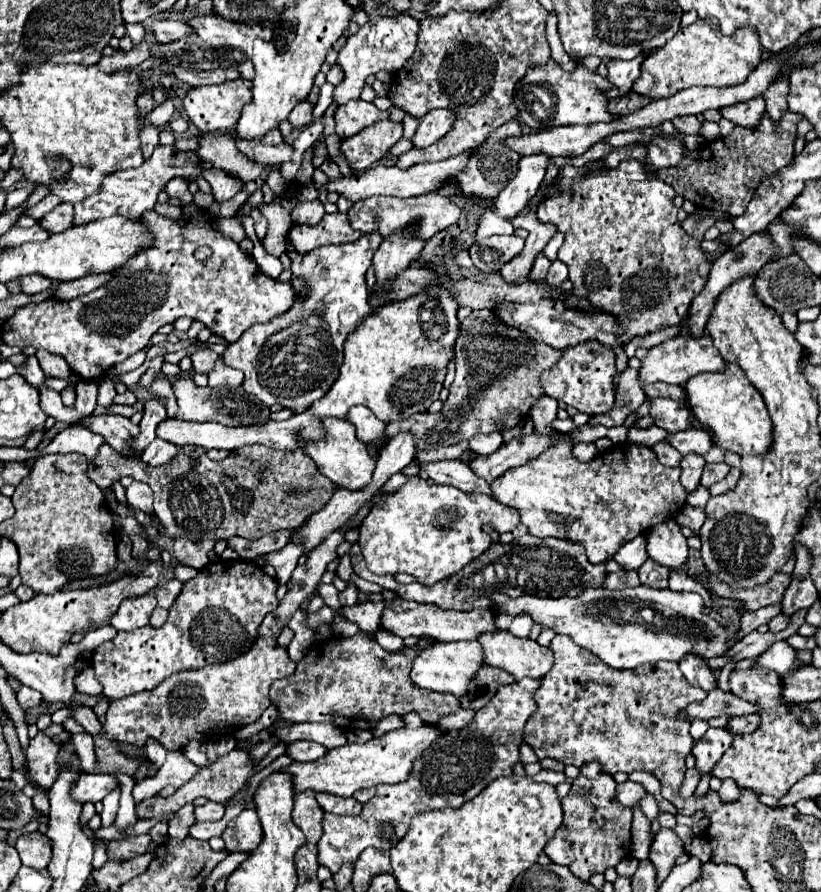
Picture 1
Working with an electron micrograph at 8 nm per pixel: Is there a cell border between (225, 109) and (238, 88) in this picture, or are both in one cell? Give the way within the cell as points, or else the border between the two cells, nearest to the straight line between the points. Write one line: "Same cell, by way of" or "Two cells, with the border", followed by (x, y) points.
Same cell, by way of (230, 97)

